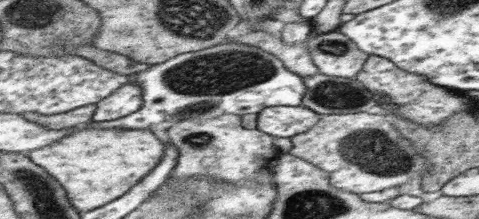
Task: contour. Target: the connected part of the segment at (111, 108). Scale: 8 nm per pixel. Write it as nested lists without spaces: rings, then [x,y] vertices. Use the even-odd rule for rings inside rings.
[[[132,81],[98,103],[94,120],[105,122],[120,119],[141,110],[143,105],[145,105],[145,90],[139,82]]]

